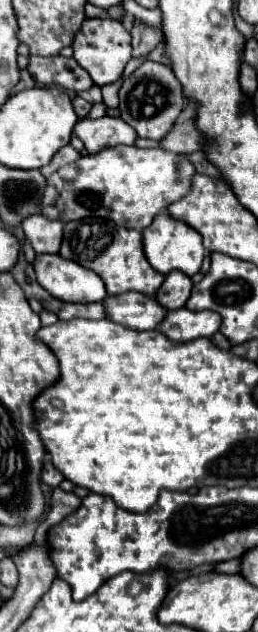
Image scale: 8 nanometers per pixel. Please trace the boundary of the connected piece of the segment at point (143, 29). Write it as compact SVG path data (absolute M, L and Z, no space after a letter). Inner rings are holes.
M137 24L131 30L131 36L133 36L133 58L147 56L163 40L163 34L147 24Z

